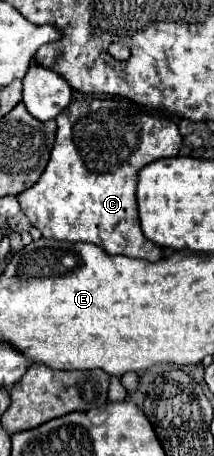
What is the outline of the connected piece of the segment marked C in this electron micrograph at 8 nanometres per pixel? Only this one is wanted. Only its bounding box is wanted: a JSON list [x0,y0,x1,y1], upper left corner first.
[18,99,182,261]

